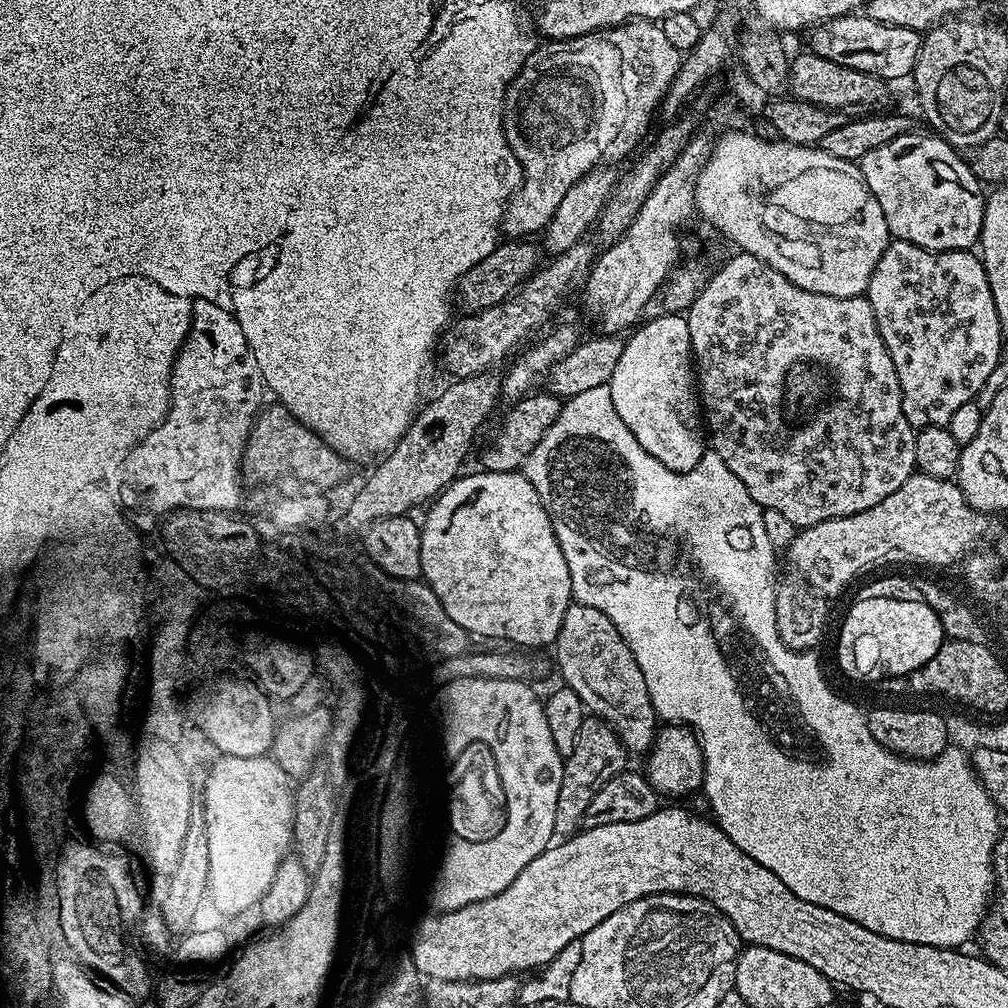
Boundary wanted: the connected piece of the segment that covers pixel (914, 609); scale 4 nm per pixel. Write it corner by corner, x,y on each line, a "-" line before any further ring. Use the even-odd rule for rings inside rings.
868,600
868,604
852,604
852,616
843,613
838,628
844,632
844,644
835,641
834,652
840,668
852,680
873,680
879,682
894,676
908,676
918,670
921,664
930,662
934,654
946,641
944,628
936,624
936,616
921,604
896,604
896,600

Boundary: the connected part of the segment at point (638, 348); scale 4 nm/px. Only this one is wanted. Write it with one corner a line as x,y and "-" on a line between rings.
665,314
645,319
624,340
624,349
607,386
610,398
614,398
614,410
618,410
618,418
622,418
626,426
630,426
630,434
634,434
634,438
646,442
646,454
654,454
658,462
675,472
688,472
698,466
706,451
706,424
702,419
702,401
698,395
698,380
694,375
694,357
687,315

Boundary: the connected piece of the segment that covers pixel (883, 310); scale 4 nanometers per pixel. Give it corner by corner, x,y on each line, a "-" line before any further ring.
889,239
882,258
878,258
878,266
874,266
874,274
870,274
866,299
870,302
870,310
874,310
874,318
878,322
878,334
882,334
882,342
890,354
890,362
894,362
894,370
898,374
898,382
902,390
902,410
912,427
919,430
928,428
932,424
947,426
950,418
954,418
954,410
958,406
966,406
966,402
976,400
979,392
983,390
984,383
992,376
996,363
1000,360
1000,319
998,310
994,306
994,294
990,290
990,282
986,278
984,262
972,250
959,252
931,252
925,248
914,246
905,240

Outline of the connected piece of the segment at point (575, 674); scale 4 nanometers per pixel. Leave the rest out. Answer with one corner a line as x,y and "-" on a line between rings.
573,602
564,615
554,651
564,679
561,681
582,698
585,709
609,724
629,753
647,753
657,736
658,717
648,697
642,669
614,622
594,606

